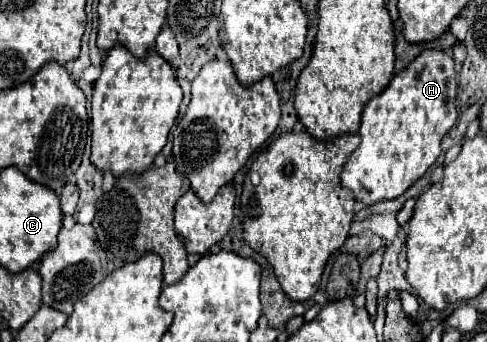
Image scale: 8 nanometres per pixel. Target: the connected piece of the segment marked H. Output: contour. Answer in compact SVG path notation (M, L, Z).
M423 50L365 106L359 128L361 144L343 166L341 186L351 190L353 198L365 206L399 198L441 154L439 142L457 120L455 94L453 58L443 50Z

